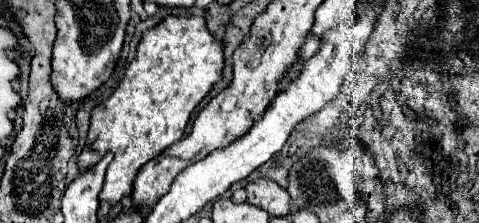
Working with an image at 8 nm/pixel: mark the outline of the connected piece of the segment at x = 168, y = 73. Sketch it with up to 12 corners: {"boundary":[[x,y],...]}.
{"boundary":[[200,16],[142,36],[92,110],[78,172],[114,154],[100,204],[184,136],[220,80]]}

